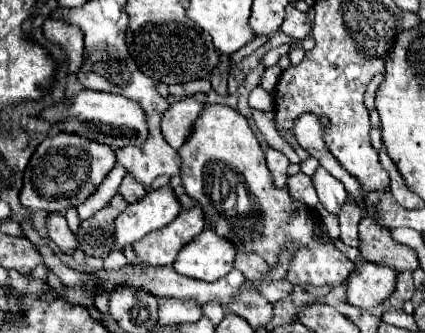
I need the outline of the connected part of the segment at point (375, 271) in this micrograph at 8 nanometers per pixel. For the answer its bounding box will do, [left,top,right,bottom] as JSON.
[346,262,396,310]

